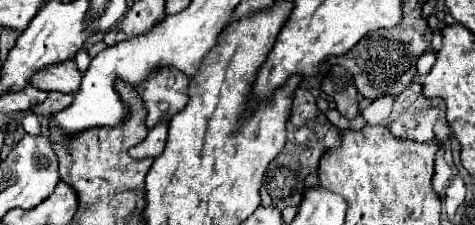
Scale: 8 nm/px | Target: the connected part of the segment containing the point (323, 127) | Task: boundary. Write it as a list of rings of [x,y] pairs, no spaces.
[[[296,89],[294,93],[294,103],[286,123],[286,131],[288,131],[288,141],[284,149],[278,153],[278,157],[268,165],[268,171],[264,175],[264,185],[260,189],[262,205],[278,205],[278,209],[284,209],[288,205],[300,205],[304,197],[306,175],[316,173],[324,149],[340,145],[340,131],[316,107],[316,99],[306,89]]]

